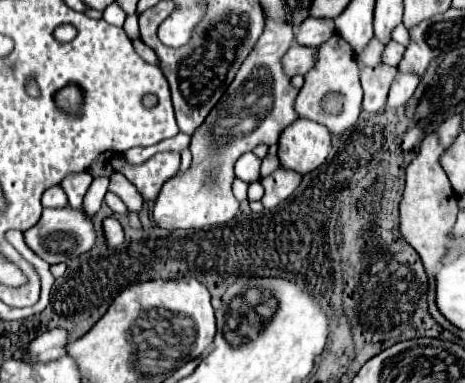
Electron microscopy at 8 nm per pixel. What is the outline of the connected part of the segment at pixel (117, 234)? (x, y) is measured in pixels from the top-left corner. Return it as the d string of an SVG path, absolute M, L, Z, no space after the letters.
M107 217L103 219L103 235L105 235L105 243L109 247L117 247L123 243L123 227L117 219Z

